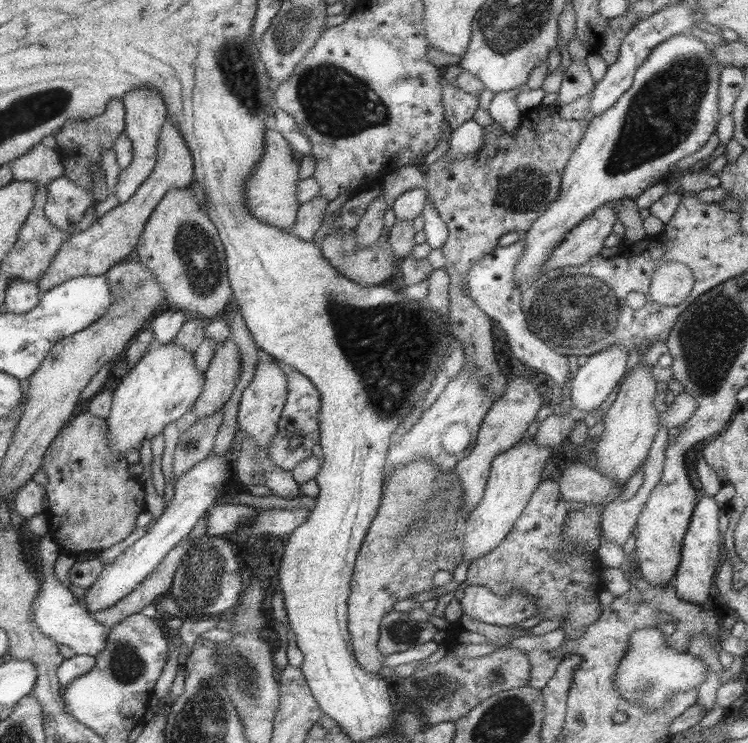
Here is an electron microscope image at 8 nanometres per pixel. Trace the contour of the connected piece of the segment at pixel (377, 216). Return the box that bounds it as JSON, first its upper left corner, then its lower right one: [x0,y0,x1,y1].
[355,196,387,246]

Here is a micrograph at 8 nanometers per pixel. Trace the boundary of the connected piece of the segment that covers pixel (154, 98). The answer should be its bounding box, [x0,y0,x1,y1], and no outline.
[114,87,167,204]

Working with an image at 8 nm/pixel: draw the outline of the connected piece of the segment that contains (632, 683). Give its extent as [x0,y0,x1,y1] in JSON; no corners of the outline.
[613,627,707,709]

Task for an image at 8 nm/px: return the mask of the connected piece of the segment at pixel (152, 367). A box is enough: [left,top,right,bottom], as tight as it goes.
[107,342,204,454]

